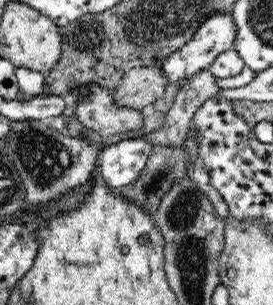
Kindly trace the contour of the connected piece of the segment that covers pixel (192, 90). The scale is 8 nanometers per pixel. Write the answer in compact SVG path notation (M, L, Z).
M209 69L193 74L179 90L172 107L165 113L165 123L162 123L158 130L139 137L148 139L152 146L182 146L187 139L195 112L208 98L215 96L222 89L215 80Z

